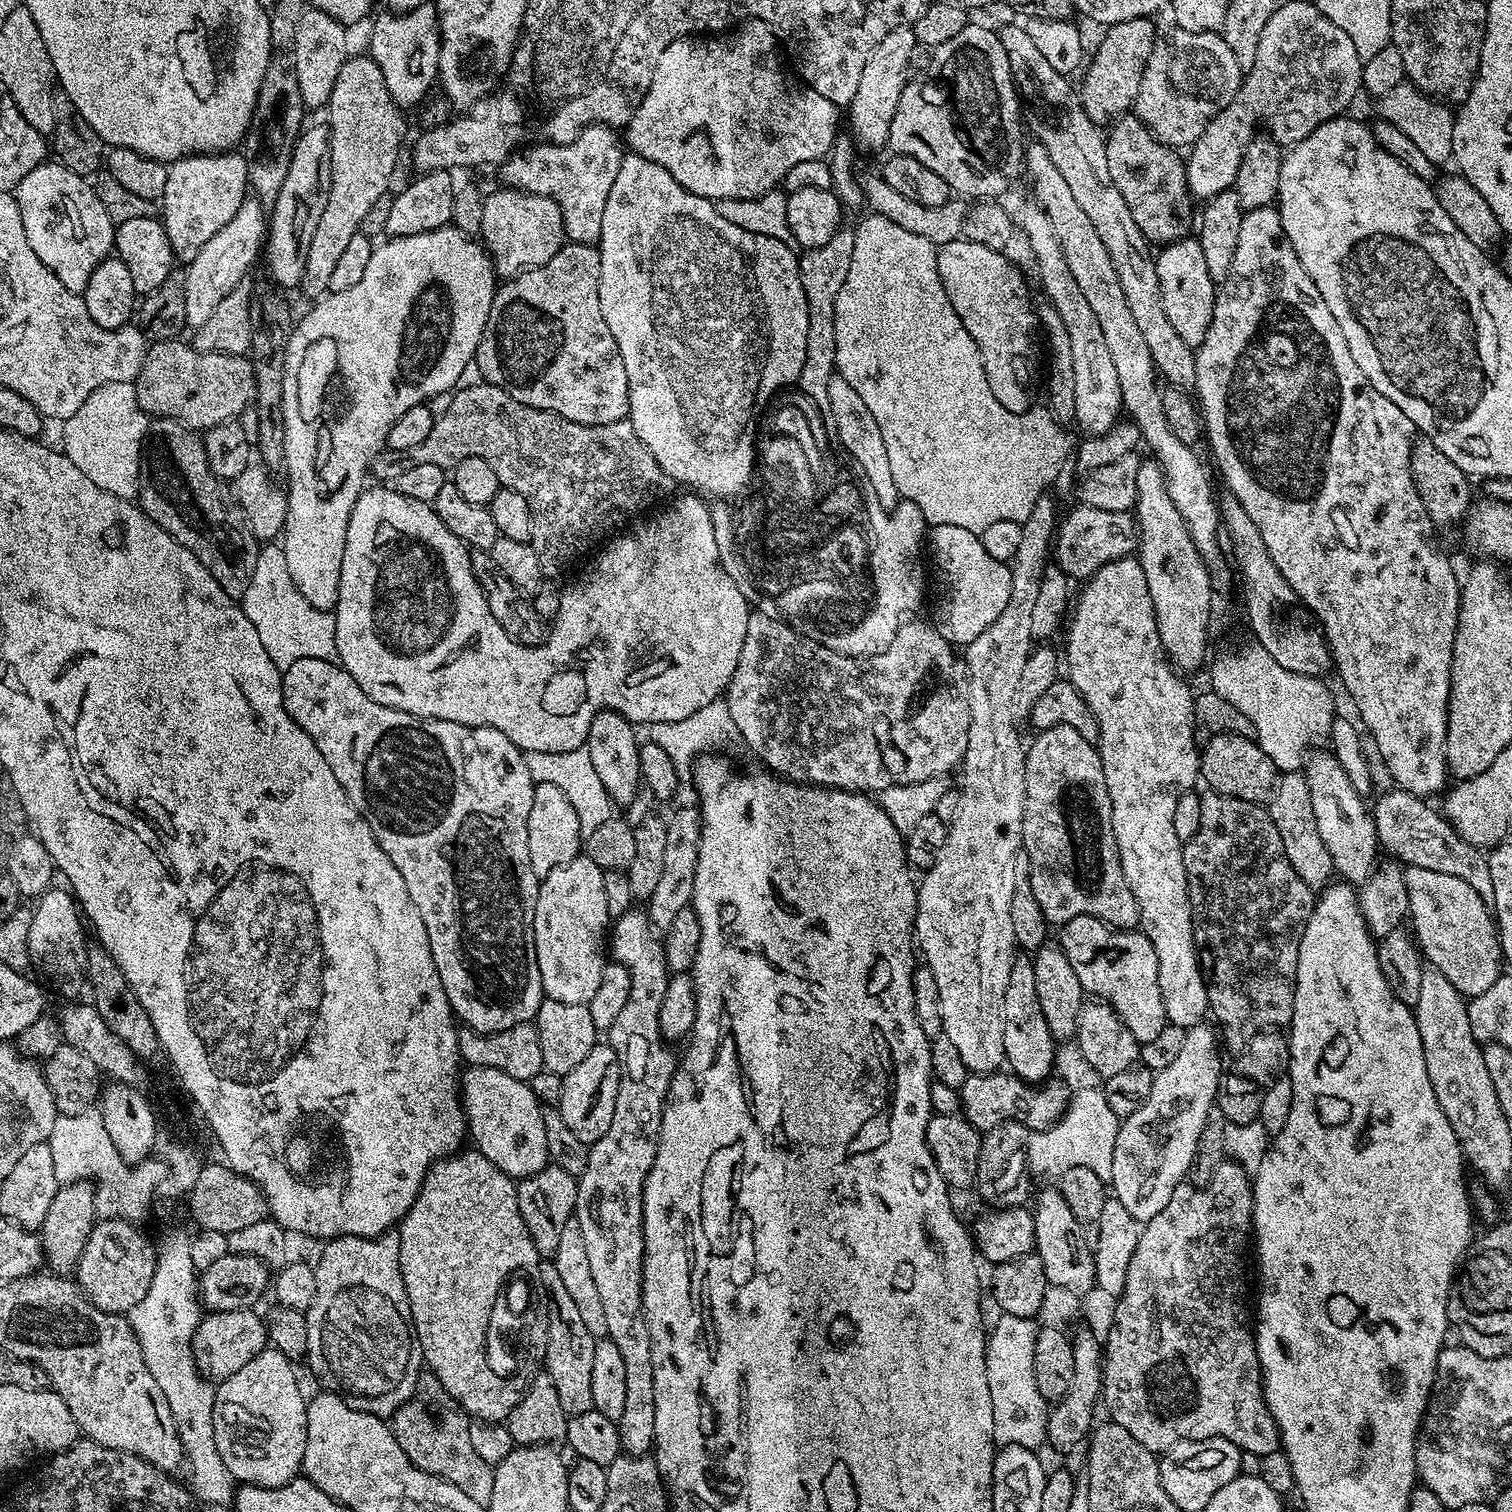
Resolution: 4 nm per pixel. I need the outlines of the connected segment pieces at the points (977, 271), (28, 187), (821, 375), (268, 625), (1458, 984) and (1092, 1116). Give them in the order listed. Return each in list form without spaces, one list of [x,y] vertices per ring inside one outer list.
[[[963,238],[952,240],[948,244],[939,245],[936,254],[938,278],[942,278],[942,286],[946,290],[946,298],[950,298],[950,306],[954,306],[954,314],[958,314],[958,318],[962,318],[962,326],[966,326],[970,338],[974,338],[974,342],[978,342],[978,354],[982,354],[982,366],[986,370],[986,382],[990,382],[990,390],[994,390],[994,398],[998,398],[998,402],[1002,402],[1002,406],[1006,406],[1006,410],[1015,413],[1027,412],[1034,404],[1034,400],[1032,400],[1032,387],[1036,384],[1036,332],[1038,336],[1038,321],[1034,299],[1032,300],[1031,294],[1028,293],[1028,284],[1024,281],[1023,274],[1004,255],[1005,253],[999,248],[978,246],[978,242],[970,242]]]
[[[45,162],[34,166],[34,170],[22,178],[14,195],[22,214],[26,242],[30,242],[34,254],[42,258],[66,290],[83,294],[94,270],[109,259],[116,238],[110,214],[106,214],[106,206],[98,202],[91,183],[62,163]]]
[[[841,226],[830,238],[830,242],[826,242],[826,246],[807,249],[803,255],[799,257],[799,262],[802,290],[806,294],[808,333],[806,334],[806,362],[802,366],[798,388],[801,388],[799,391],[803,399],[814,402],[822,418],[822,426],[826,426],[826,431],[836,436],[838,429],[834,426],[834,413],[830,410],[830,398],[826,398],[826,393],[830,387],[830,378],[837,375],[834,302],[838,298],[838,290],[842,290],[842,282],[846,282],[846,274],[854,258],[854,231],[851,227]]]
[[[268,542],[261,547],[242,607],[262,646],[266,646],[270,662],[281,670],[294,666],[298,658],[338,661],[336,617],[332,612],[310,606],[310,602],[302,598],[298,586],[294,586],[294,578],[290,578],[290,566],[286,566],[286,554],[279,543]]]
[[[1407,865],[1404,868],[1403,881],[1407,888],[1408,916],[1414,928],[1412,934],[1423,959],[1436,968],[1461,996],[1472,999],[1482,994],[1502,974],[1501,966],[1504,966],[1499,931],[1489,905],[1482,902],[1476,890],[1454,875]]]
[[[1099,1087],[1073,1091],[1067,1112],[1058,1123],[1028,1138],[1028,1166],[1040,1176],[1058,1178],[1074,1166],[1086,1166],[1106,1182],[1111,1181],[1114,1166],[1114,1146],[1121,1121],[1110,1110],[1106,1094]]]

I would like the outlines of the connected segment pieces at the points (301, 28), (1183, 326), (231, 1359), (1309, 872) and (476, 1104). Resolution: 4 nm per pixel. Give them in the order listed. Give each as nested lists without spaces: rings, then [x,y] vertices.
[[[308,6],[298,18],[298,27],[294,33],[294,66],[298,78],[298,94],[302,94],[305,109],[323,109],[330,98],[330,90],[334,90],[334,82],[338,82],[338,70],[350,55],[348,49],[349,29],[339,24],[330,14]]]
[[[1185,238],[1161,247],[1155,262],[1162,306],[1166,306],[1166,318],[1170,318],[1174,330],[1178,330],[1178,335],[1182,337],[1182,342],[1186,342],[1195,350],[1206,338],[1206,330],[1210,330],[1218,291],[1217,284],[1206,271],[1200,241],[1196,238]]]
[[[251,1308],[226,1310],[225,1312],[208,1312],[198,1326],[192,1339],[192,1353],[196,1364],[207,1379],[219,1382],[230,1378],[234,1370],[242,1370],[250,1358],[254,1358],[269,1347],[268,1325],[263,1315]]]
[[[1303,771],[1283,773],[1272,789],[1266,807],[1274,826],[1278,826],[1282,850],[1286,850],[1290,866],[1294,866],[1294,874],[1298,874],[1298,878],[1302,878],[1302,882],[1313,890],[1323,889],[1333,879],[1334,869],[1330,852],[1318,834],[1318,822],[1314,822],[1314,805],[1310,803],[1310,788]]]
[[[469,1067],[460,1081],[460,1094],[464,1119],[468,1121],[467,1135],[476,1143],[475,1151],[490,1158],[498,1170],[517,1182],[548,1167],[543,1107],[532,1092],[531,1083],[510,1078],[502,1070]]]

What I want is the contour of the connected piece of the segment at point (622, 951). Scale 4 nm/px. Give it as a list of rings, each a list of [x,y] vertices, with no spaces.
[[[629,910],[615,917],[610,928],[610,956],[615,963],[630,974],[630,998],[618,1013],[614,1026],[606,1033],[606,1043],[618,1054],[620,1081],[618,1098],[614,1102],[614,1119],[610,1130],[588,1148],[585,1170],[578,1176],[576,1189],[576,1215],[574,1219],[582,1226],[582,1238],[586,1242],[586,1255],[594,1277],[598,1295],[602,1297],[602,1311],[606,1317],[607,1339],[618,1346],[626,1366],[626,1403],[622,1410],[620,1446],[629,1456],[647,1456],[654,1448],[654,1358],[650,1350],[650,1330],[642,1306],[642,1274],[644,1273],[644,1207],[642,1194],[650,1166],[654,1166],[656,1146],[660,1138],[660,1123],[664,1099],[672,1075],[678,1067],[677,1053],[672,1053],[658,1026],[658,1010],[662,1010],[662,998],[668,989],[670,975],[664,957],[661,937],[650,933],[647,911]]]

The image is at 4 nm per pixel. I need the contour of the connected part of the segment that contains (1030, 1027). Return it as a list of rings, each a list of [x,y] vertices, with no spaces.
[[[1017,955],[1010,970],[1010,982],[1006,986],[1006,998],[1002,998],[1000,1016],[1004,1020],[1002,1026],[1002,1042],[1004,1043],[1004,1059],[1013,1076],[1024,1080],[1027,1084],[1040,1084],[1053,1075],[1052,1067],[1056,1064],[1056,1048],[1058,1041],[1050,1034],[1050,1026],[1046,1026],[1046,1017],[1042,1014],[1042,1005],[1038,1003],[1038,985],[1034,978],[1034,966],[1027,955]]]

